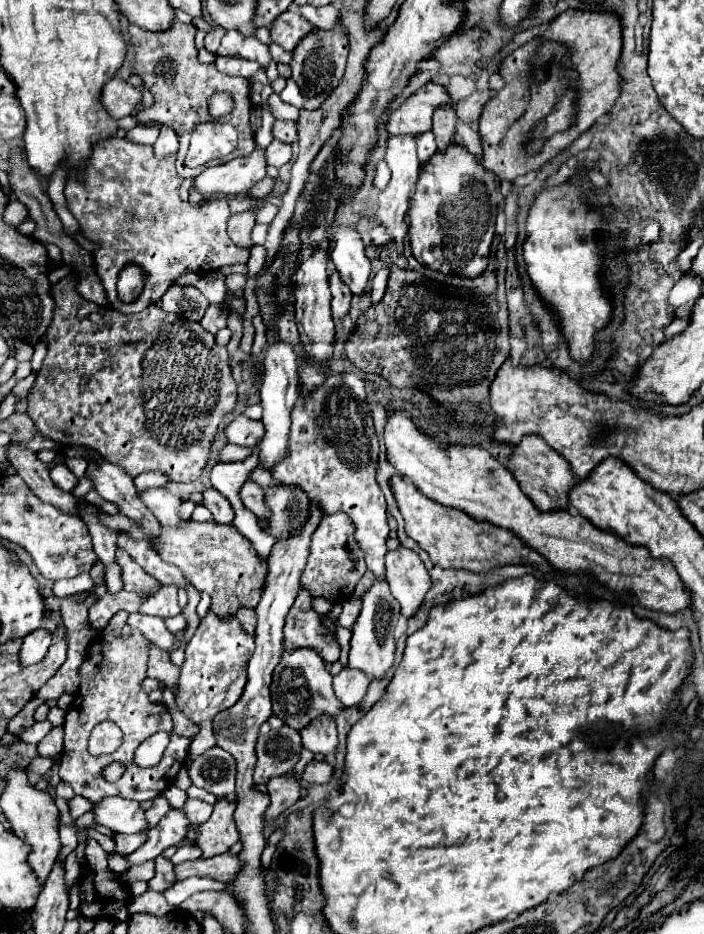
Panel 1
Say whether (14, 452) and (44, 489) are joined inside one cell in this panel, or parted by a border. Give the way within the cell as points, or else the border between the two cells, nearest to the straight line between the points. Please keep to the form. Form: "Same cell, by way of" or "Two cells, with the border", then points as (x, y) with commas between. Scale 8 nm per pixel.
Same cell, by way of (28, 469)

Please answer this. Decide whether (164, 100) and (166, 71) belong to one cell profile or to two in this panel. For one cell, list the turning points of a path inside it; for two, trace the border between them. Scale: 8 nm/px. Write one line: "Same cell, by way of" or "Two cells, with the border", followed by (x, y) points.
Same cell, by way of (168, 96)

